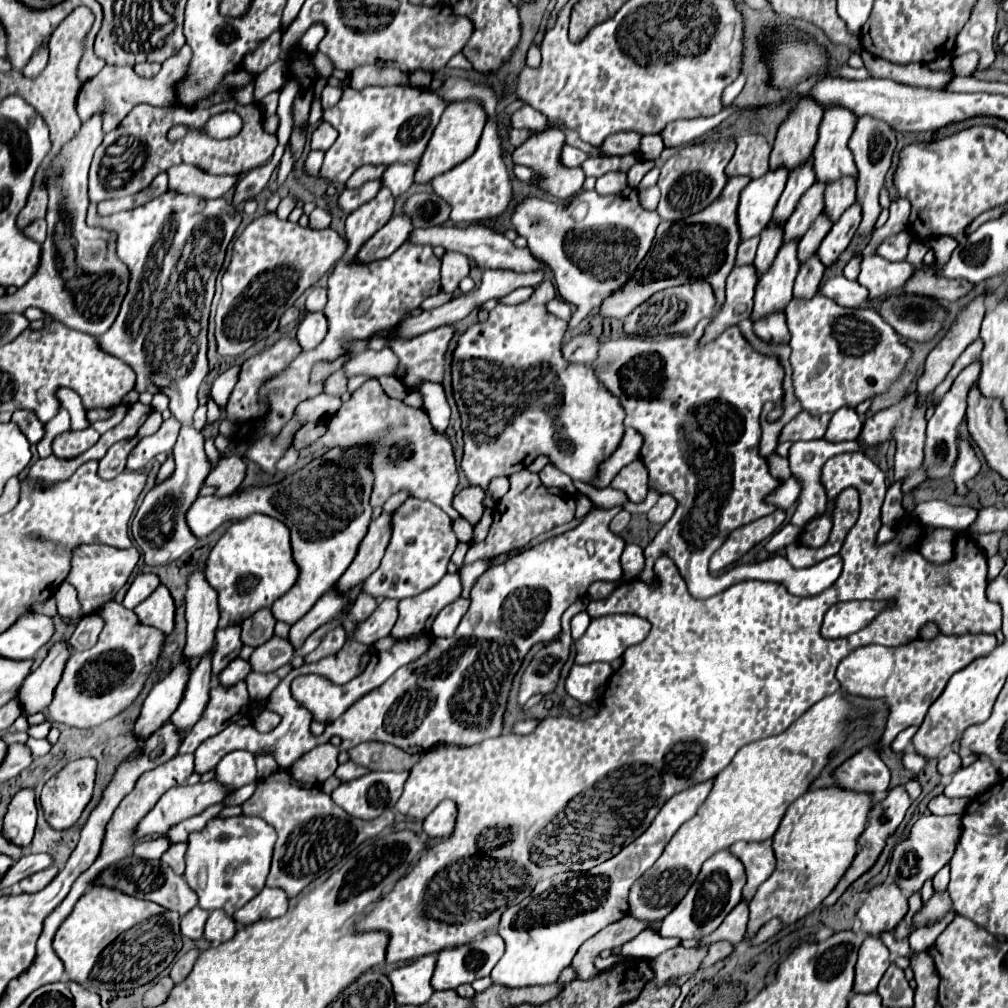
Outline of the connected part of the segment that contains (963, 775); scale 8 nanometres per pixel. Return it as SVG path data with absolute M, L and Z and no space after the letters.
M978 758L968 768L960 768L952 776L952 782L944 788L944 796L948 798L976 798L992 788L1000 780L998 768L988 758Z

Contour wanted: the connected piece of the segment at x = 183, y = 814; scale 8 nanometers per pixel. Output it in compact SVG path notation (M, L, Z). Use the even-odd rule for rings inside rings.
M210 780L210 782L206 782L206 784L200 784L200 782L198 782L198 784L194 784L194 786L172 788L172 790L168 790L168 792L156 802L156 806L140 820L140 824L138 824L136 830L134 830L134 838L136 838L136 842L138 842L138 840L142 840L142 838L158 838L158 836L164 836L172 826L180 824L180 822L186 820L186 818L192 818L192 816L200 814L202 810L206 810L206 808L212 806L212 804L222 802L228 794L230 794L230 792L228 792L222 784L218 784L216 780Z

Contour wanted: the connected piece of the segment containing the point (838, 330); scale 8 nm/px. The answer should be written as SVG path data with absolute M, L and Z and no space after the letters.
M820 294L814 298L792 298L784 308L790 330L794 392L804 410L820 416L842 406L856 408L866 398L884 392L904 370L910 348L900 342L896 330L874 310L844 308Z

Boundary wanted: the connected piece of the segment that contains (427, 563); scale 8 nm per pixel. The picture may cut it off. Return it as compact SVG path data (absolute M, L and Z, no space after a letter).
M410 496L394 512L392 538L382 558L382 564L368 576L362 590L372 592L372 596L376 598L384 596L394 600L416 596L432 588L432 584L436 584L446 574L446 566L456 544L458 540L452 530L450 516L442 508L436 508L436 504Z

